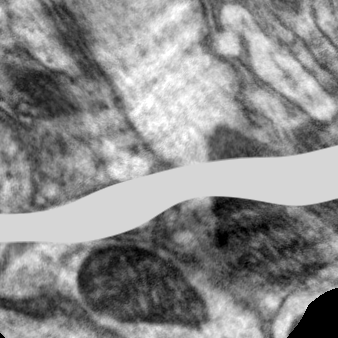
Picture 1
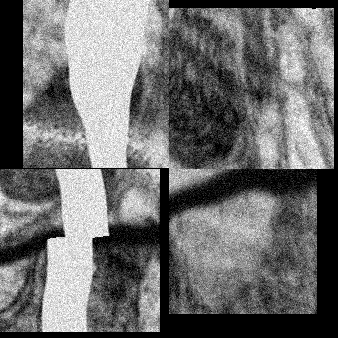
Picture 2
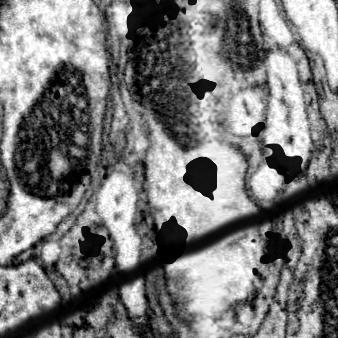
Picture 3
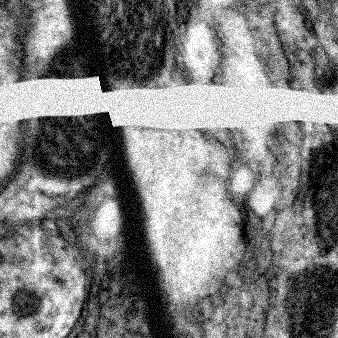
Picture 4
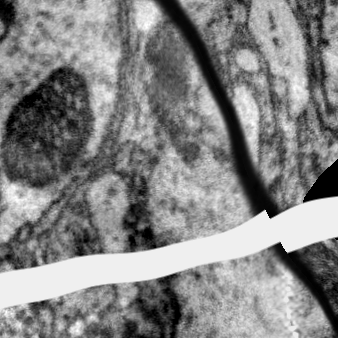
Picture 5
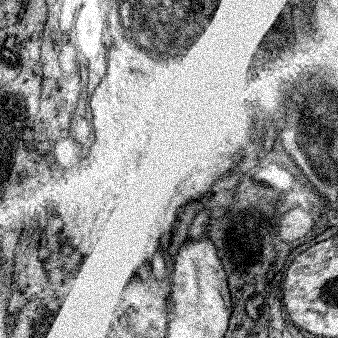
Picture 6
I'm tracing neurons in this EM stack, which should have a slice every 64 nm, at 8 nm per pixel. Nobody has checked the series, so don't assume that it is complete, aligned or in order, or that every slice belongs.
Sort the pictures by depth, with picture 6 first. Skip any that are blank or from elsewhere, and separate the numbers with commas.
6, 4, 2, 1, 3, 5

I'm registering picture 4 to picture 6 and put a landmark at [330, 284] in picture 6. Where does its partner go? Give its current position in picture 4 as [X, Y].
[36, 294]

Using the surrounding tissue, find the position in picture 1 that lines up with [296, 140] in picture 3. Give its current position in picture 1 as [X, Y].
[278, 57]

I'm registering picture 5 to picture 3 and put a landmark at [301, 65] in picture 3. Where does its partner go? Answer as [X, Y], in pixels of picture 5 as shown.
[265, 88]

